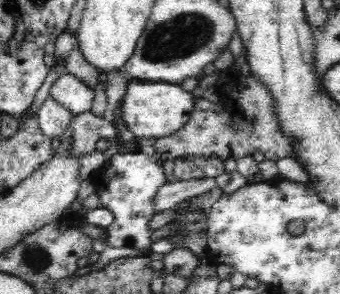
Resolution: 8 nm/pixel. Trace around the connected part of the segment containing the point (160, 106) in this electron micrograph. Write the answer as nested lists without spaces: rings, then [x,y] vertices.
[[[131,78],[121,102],[121,117],[127,129],[138,139],[155,137],[157,139],[180,130],[193,113],[195,99],[180,85],[163,82],[148,82]]]

